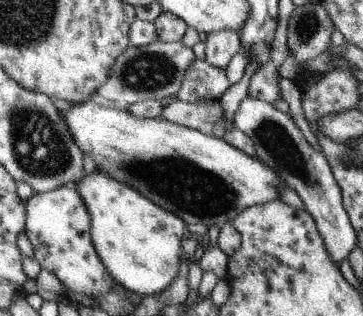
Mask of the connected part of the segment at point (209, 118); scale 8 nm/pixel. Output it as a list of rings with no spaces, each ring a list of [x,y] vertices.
[[[177,100],[164,105],[160,117],[183,127],[200,130],[202,124],[214,124],[224,115],[220,100],[213,100],[212,104]]]

